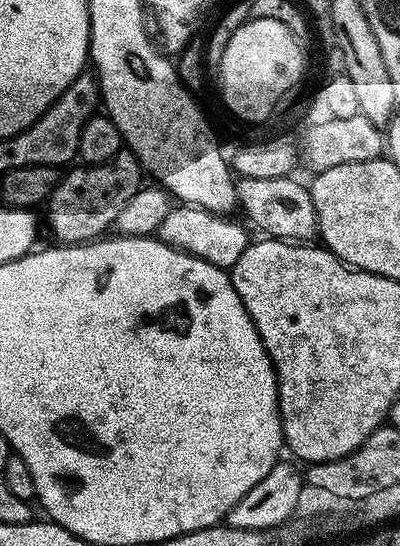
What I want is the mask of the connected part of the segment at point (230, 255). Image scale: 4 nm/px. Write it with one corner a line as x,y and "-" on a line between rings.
179,202
169,210
165,222
161,222
157,238
188,256
201,258
204,264
212,264
220,270
230,270
237,262
237,258
245,254
249,243
248,225
242,219
231,219
235,218
221,212
210,212
201,206

